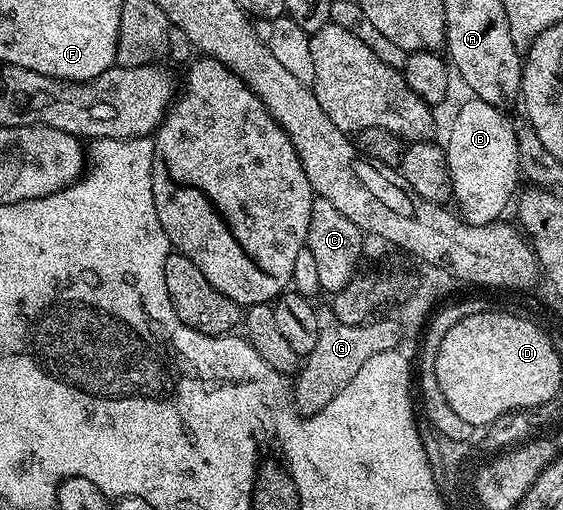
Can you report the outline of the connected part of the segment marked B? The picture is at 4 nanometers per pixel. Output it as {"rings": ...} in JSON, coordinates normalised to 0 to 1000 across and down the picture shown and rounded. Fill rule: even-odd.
{"rings":[[[845,190],[831,192],[813,216],[796,263],[796,282],[789,292],[794,302],[799,373],[810,388],[810,412],[817,427],[835,441],[863,441],[879,437],[886,424],[908,402],[922,371],[925,337],[922,329],[920,261],[915,245],[890,222],[883,206],[870,204]]]}

